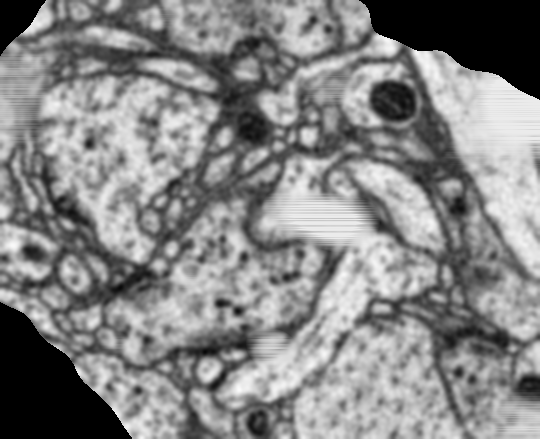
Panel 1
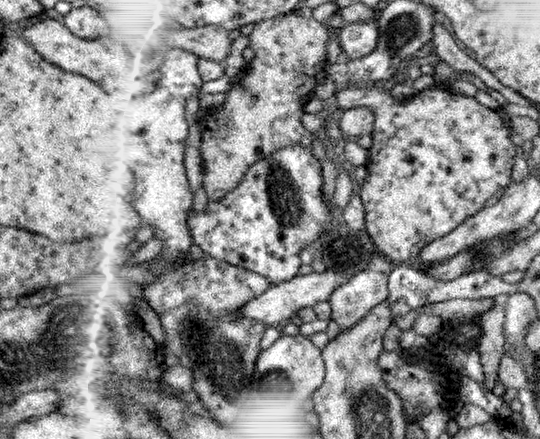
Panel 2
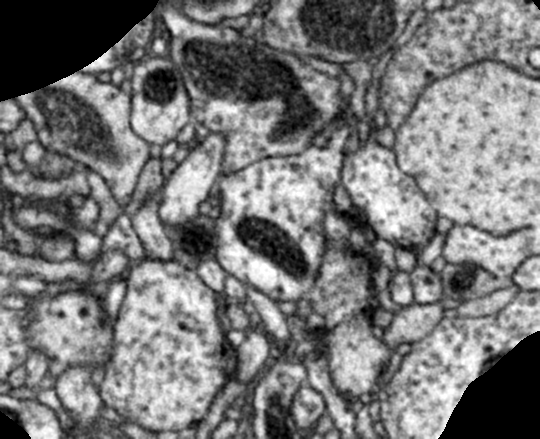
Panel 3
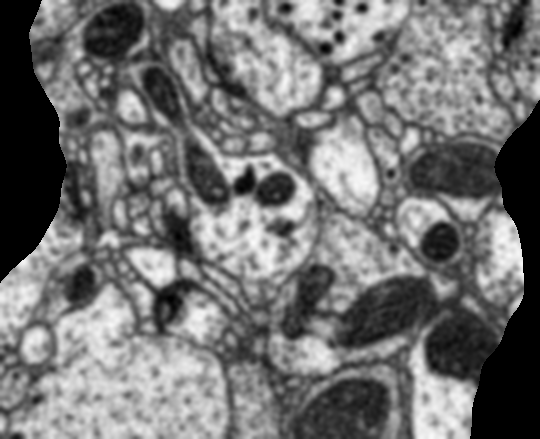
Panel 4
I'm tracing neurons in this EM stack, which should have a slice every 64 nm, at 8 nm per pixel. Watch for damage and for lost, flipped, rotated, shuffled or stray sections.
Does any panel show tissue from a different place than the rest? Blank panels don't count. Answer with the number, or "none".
none

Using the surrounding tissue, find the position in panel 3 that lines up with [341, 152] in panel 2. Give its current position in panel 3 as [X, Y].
[252, 309]

